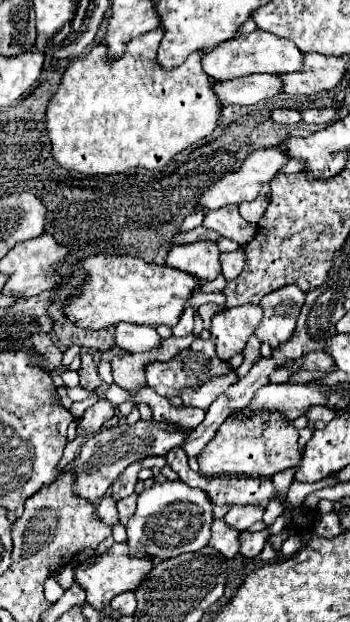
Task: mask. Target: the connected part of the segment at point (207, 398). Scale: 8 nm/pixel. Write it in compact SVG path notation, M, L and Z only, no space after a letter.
M231 371L231 375L225 375L225 377L219 377L219 379L213 379L211 383L199 387L199 391L183 391L181 399L187 401L189 407L199 407L203 411L207 411L207 407L213 403L213 399L217 399L219 393L223 393L231 383L235 383L237 377L235 373Z

